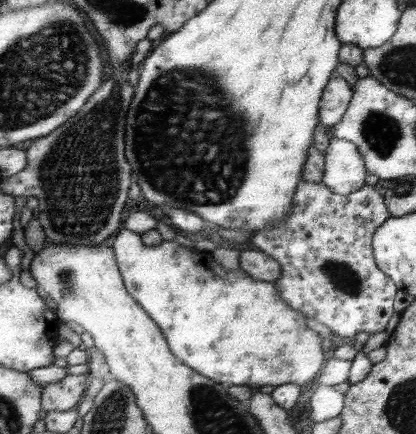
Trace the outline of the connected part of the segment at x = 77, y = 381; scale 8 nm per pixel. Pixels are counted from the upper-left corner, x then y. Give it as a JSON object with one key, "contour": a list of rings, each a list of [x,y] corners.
{"contour":[[[86,374],[67,375],[62,381],[43,387],[43,408],[46,412],[68,411],[80,403],[86,391]]]}

